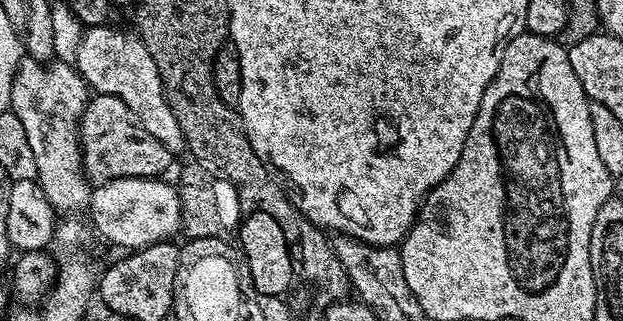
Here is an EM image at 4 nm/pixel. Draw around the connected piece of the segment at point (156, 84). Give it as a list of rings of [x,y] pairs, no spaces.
[[[93,25],[89,26],[82,34],[80,43],[75,46],[76,60],[75,68],[85,79],[87,86],[94,92],[112,95],[120,98],[125,106],[132,111],[132,115],[150,135],[155,136],[164,147],[168,147],[171,154],[178,155],[178,152],[185,150],[183,133],[176,117],[172,115],[172,109],[168,107],[166,93],[163,91],[163,83],[156,68],[155,60],[151,53],[144,47],[140,37],[133,32],[126,33],[116,29],[114,25]]]

